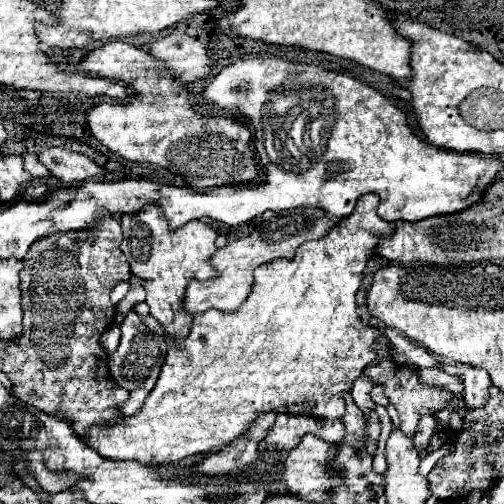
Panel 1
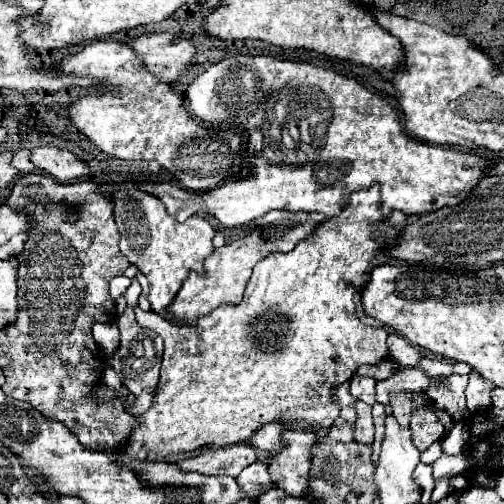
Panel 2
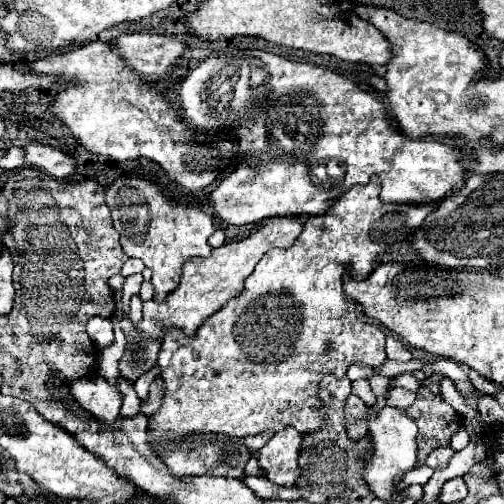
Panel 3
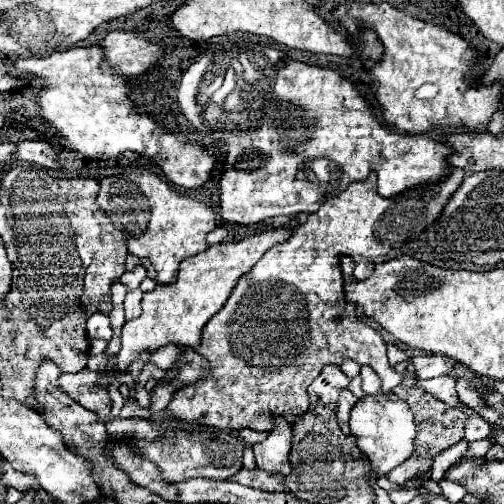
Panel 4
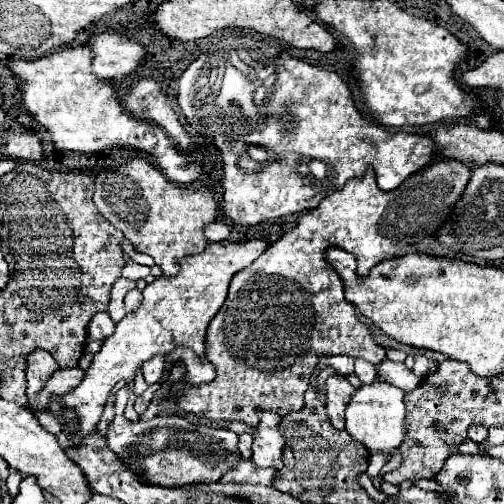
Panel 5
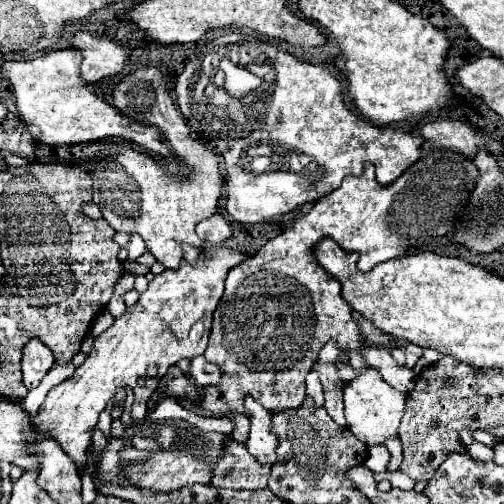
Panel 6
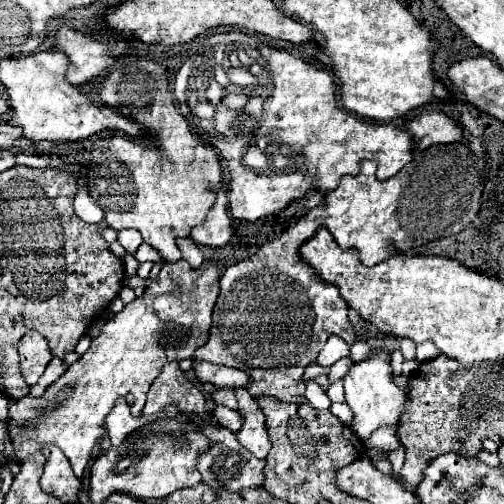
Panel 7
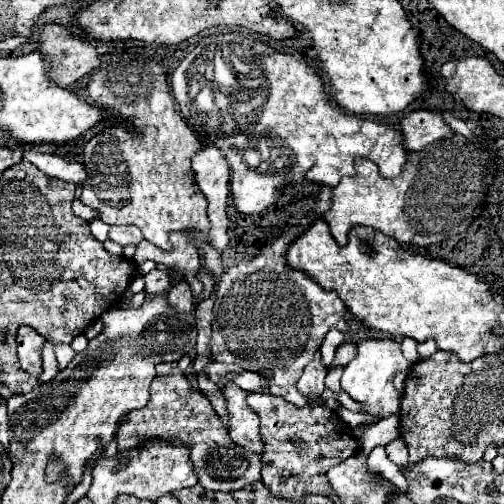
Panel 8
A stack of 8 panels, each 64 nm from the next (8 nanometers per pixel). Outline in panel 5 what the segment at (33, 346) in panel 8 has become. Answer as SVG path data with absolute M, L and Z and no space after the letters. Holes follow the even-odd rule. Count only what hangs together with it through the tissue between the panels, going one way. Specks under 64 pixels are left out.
M34 352L28 356L28 398L31 408L38 408L38 392L46 386L48 378L58 370L60 366L48 352Z

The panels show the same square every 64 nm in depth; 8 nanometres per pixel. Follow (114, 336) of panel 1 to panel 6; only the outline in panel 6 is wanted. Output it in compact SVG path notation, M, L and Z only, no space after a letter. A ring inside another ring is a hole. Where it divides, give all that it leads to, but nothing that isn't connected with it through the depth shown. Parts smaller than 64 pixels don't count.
M100 312L98 316L96 316L96 320L94 320L94 324L92 324L92 328L90 328L90 336L92 338L96 338L96 336L100 336L104 330L108 330L110 326L114 324L114 316L110 314L110 312Z

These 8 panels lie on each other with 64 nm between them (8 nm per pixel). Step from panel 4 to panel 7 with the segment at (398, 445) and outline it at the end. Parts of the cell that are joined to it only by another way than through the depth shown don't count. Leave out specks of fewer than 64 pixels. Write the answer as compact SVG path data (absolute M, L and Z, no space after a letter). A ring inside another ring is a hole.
M376 350L376 354L370 360L354 364L348 376L344 378L344 396L346 396L346 404L354 414L350 428L360 440L366 440L374 430L382 426L396 426L404 412L406 394L400 392L400 388L396 388L396 384L392 382L390 352Z

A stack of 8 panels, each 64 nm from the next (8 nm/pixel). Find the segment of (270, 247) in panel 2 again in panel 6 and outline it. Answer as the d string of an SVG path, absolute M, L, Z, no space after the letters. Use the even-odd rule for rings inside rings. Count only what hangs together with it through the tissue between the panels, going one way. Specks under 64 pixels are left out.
M208 246L200 250L196 264L182 260L178 270L164 270L162 274L154 276L140 300L126 308L126 312L116 318L108 332L94 338L94 348L86 362L76 368L76 376L48 392L42 410L32 416L32 420L36 420L36 430L58 440L62 450L82 468L88 446L92 444L92 432L98 424L98 416L114 398L116 388L134 390L131 417L143 419L148 410L148 400L157 389L159 378L168 372L168 368L182 358L204 354L210 336L212 314L224 294L226 274L236 264L242 264L250 254L254 252L226 246ZM148 364L160 364L156 378L146 376ZM138 378L144 378L148 386L140 388Z

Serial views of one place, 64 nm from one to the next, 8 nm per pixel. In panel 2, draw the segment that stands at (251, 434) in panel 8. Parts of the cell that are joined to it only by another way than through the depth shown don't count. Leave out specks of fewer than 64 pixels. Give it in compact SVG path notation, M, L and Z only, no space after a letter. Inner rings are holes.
M288 430L284 432L284 438L288 440L288 446L280 454L276 454L268 464L272 482L290 496L308 498L312 494L308 484L312 466L312 446L318 442L318 436L314 432Z

